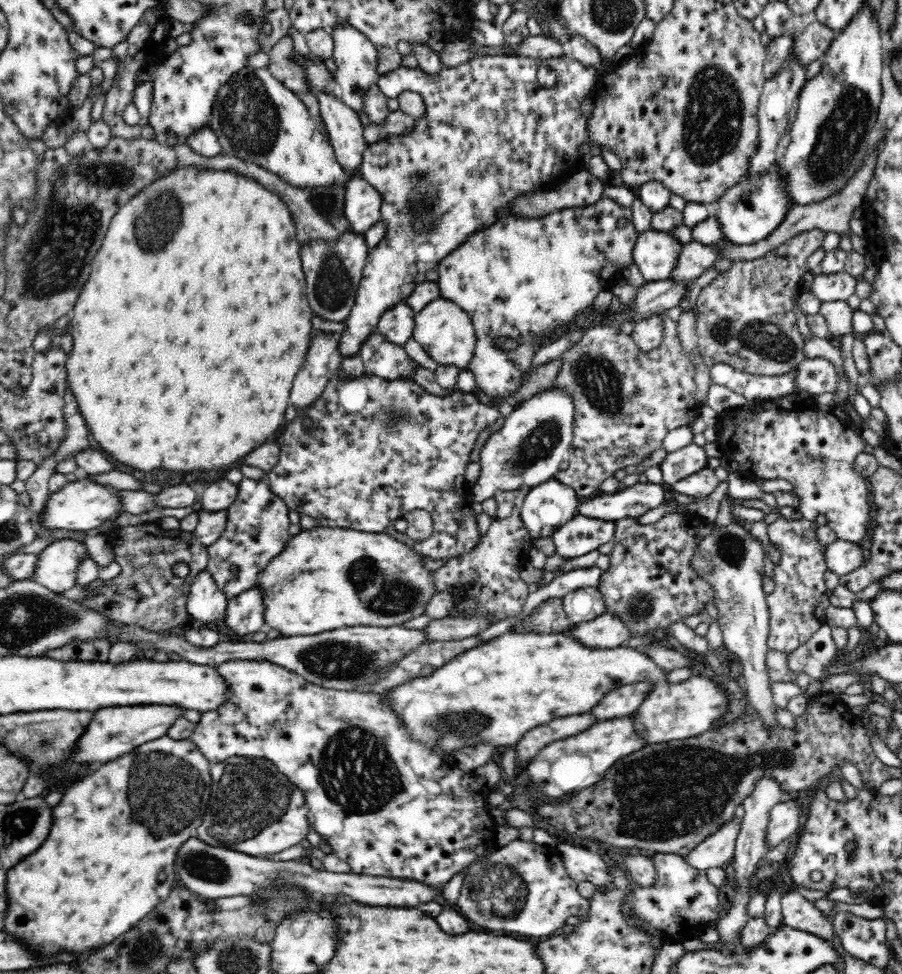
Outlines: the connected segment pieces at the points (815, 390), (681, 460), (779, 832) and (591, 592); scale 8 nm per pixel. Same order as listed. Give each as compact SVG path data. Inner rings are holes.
M823 358L804 359L797 364L798 382L796 387L803 388L813 396L824 392L835 392L839 376L831 361Z
M690 443L688 446L668 453L659 464L663 484L671 487L675 482L706 467L706 454L702 447Z
M795 800L786 803L778 803L768 815L765 826L765 843L770 849L778 848L784 840L792 838L800 826L800 808Z
M592 586L578 588L566 594L562 600L564 611L572 624L592 620L603 615L606 610L602 594Z

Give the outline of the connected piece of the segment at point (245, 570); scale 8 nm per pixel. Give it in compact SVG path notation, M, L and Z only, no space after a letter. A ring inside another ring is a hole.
M244 477L238 484L238 496L227 508L228 523L221 538L208 550L206 571L228 600L254 589L262 568L280 554L292 536L294 527L288 520L288 507L274 494L266 481L255 481ZM232 565L240 567L237 575L230 572Z

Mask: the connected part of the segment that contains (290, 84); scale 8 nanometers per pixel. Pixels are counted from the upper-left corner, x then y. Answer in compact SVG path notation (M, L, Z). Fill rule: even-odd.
M287 35L268 51L268 66L265 70L276 78L284 87L298 94L307 92L306 81L304 81L304 71L300 67L294 65L294 61L290 59L294 52L292 42Z

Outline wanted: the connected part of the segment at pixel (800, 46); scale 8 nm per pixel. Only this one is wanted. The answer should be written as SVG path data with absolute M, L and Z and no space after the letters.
M814 21L809 24L805 31L797 36L793 54L799 56L799 60L806 66L812 61L820 60L832 45L836 32L834 29Z

